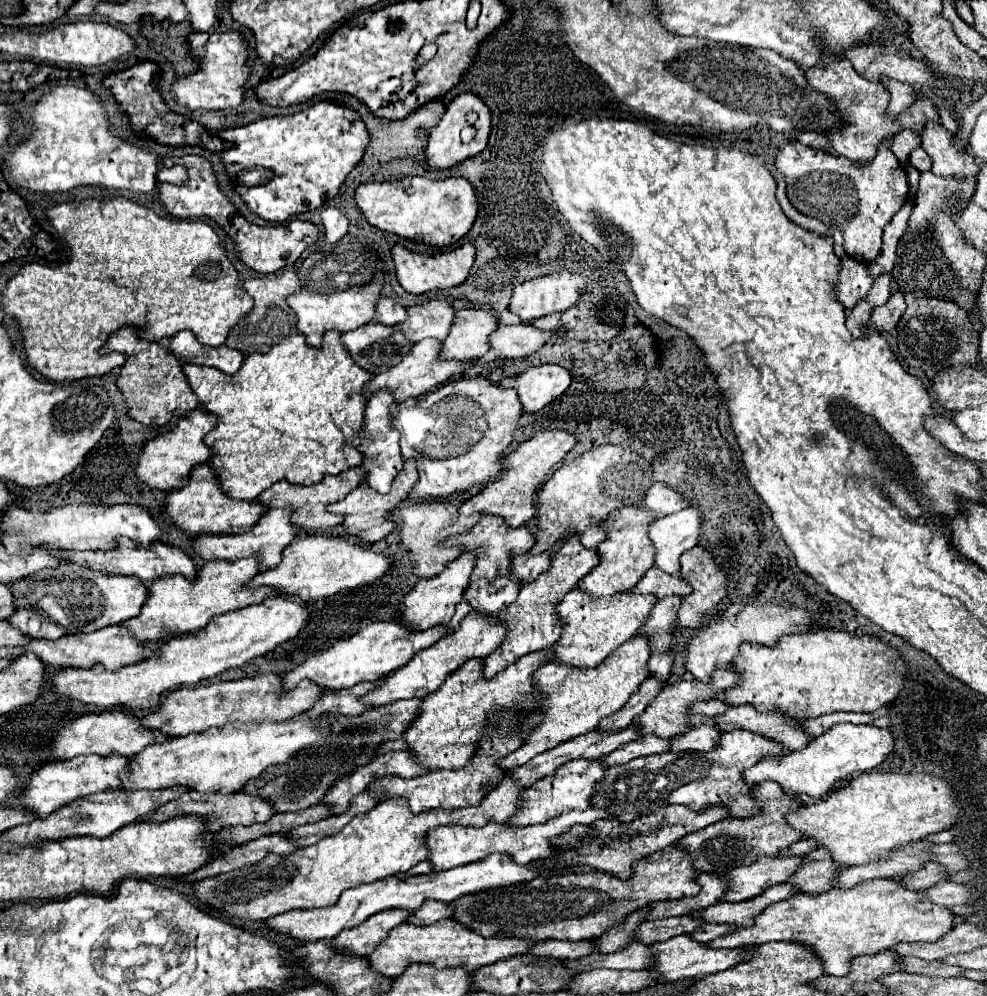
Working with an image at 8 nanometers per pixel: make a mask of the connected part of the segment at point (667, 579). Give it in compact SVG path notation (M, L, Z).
M650 568L646 576L632 588L634 594L654 594L656 598L666 596L688 596L692 592L692 586L684 582L680 576L664 574L658 568Z

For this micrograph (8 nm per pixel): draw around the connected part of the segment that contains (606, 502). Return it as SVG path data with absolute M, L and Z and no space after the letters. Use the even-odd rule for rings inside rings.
M598 446L578 458L574 458L572 462L566 462L562 468L558 468L552 478L540 488L538 492L538 512L536 512L536 534L534 534L534 540L536 544L532 546L530 554L542 554L542 552L548 552L552 550L552 546L558 542L558 540L564 540L564 538L570 538L572 534L578 534L580 536L580 542L584 548L596 548L602 540L604 540L604 530L600 528L600 524L606 520L606 516L620 508L620 506L638 506L646 492L648 492L648 474L650 474L650 464L638 456L638 454L632 454L630 450L624 450L620 446Z

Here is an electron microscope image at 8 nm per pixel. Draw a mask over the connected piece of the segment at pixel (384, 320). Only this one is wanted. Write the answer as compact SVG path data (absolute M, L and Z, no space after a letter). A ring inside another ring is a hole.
M380 298L376 304L376 314L374 314L372 322L384 324L384 326L396 326L396 324L404 322L404 318L406 318L404 306L400 306L392 298Z

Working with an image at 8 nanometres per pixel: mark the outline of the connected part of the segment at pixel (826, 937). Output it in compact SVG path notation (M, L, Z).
M868 880L860 882L850 890L842 888L830 888L824 894L818 896L806 896L806 894L796 894L794 898L788 898L784 902L768 906L760 916L756 916L756 922L748 928L738 928L730 932L728 936L718 936L708 942L708 948L740 948L740 946L756 946L764 944L770 940L780 940L780 942L796 942L802 944L822 960L824 972L830 976L844 976L850 972L850 962L856 956L862 954L878 954L884 950L890 950L898 942L918 942L916 938L936 938L936 940L922 940L922 942L938 942L948 930L952 930L952 920L954 914L948 908L936 906L928 902L920 892L910 892L908 888L888 880Z

